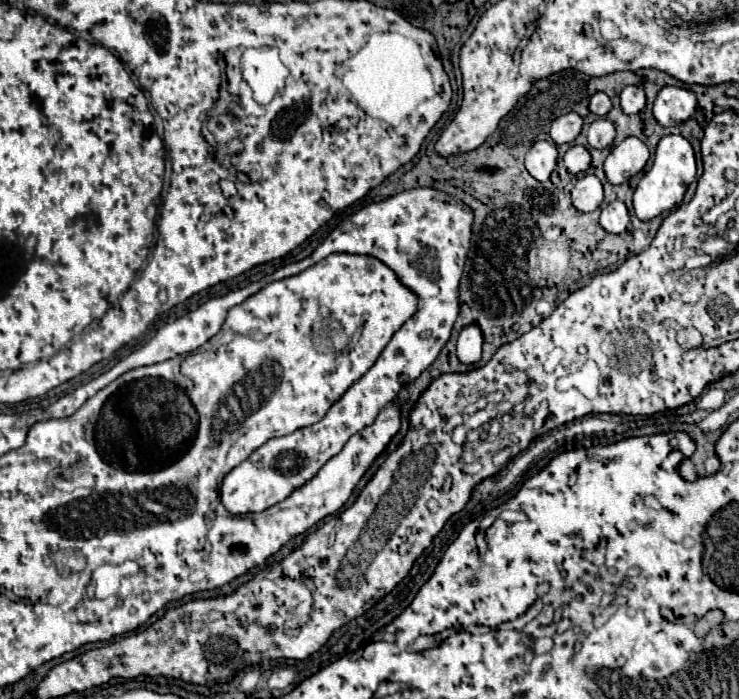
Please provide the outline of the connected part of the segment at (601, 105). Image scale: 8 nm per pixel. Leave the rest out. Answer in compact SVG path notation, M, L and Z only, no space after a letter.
M596 92L592 98L590 98L590 110L596 114L596 116L606 116L612 108L612 102L610 98L604 94L604 92Z

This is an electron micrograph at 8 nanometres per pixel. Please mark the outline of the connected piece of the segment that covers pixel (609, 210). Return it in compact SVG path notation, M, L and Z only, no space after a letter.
M614 200L606 208L602 208L600 226L606 232L610 232L610 234L622 234L622 232L626 232L628 222L630 222L630 216L628 216L628 210L626 210L624 202Z

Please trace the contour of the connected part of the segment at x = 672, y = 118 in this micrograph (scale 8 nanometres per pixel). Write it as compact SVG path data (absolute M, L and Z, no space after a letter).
M662 88L654 100L654 118L662 126L678 126L696 112L696 94L686 88Z

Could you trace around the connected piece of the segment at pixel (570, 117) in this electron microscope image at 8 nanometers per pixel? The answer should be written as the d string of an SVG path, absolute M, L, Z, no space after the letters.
M576 112L564 114L552 122L550 138L554 144L572 144L582 130L582 118Z

